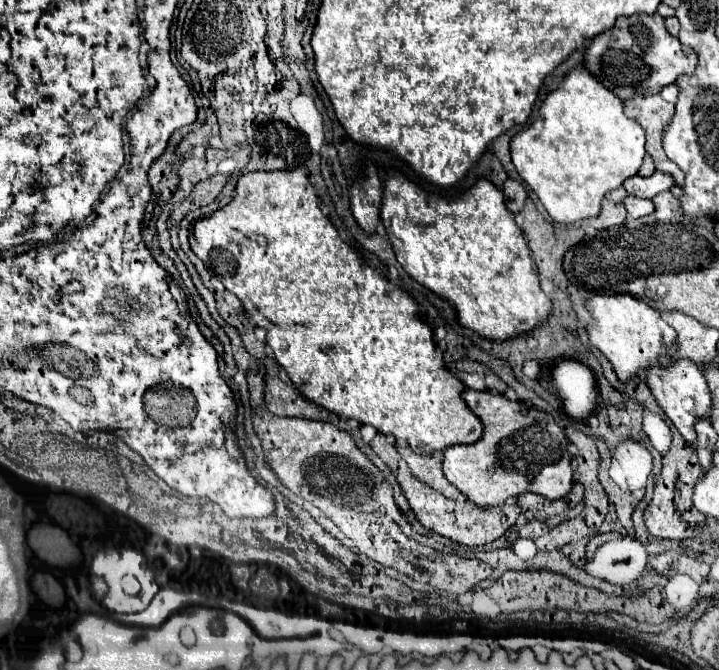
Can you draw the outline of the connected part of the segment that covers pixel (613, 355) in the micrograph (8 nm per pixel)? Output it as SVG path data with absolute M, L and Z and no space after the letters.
M590 293L586 299L586 309L592 315L592 323L586 327L590 343L608 357L622 381L628 381L630 375L642 375L642 371L648 365L658 363L658 357L668 353L676 341L676 331L662 321L660 313L628 293Z

